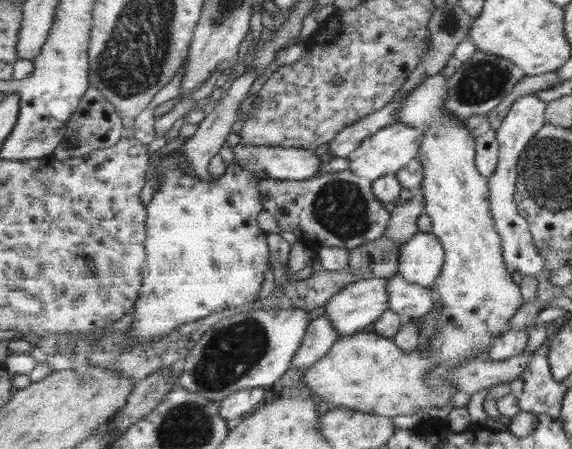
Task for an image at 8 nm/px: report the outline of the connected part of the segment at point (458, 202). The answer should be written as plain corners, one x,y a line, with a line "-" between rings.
436,74
420,82
420,86
416,86
400,102
397,122
402,126
425,130
425,138
422,140
422,148
418,154
418,159
422,161
422,168
425,172
421,192
426,197
425,212
432,217
432,232
438,236
446,251
441,276
435,282
435,291
442,302
442,309
438,315
434,341
430,343
419,341
418,349
412,353
406,353
400,348
400,345
396,344
393,337
386,337
376,331
358,331
341,337
330,348
330,352
309,367
304,374
304,383
310,385
314,391
314,397
331,404
331,408
346,407
362,411
362,413
393,417
450,406
450,399
454,392
458,392
458,387
452,383
446,383
440,387
428,385
426,378
430,370
440,364
448,368
458,368
474,358
487,357
490,344
510,330
510,320
524,304
519,279
507,268
506,259
504,259
502,237
496,229
492,203
490,203
488,178
482,176
477,167
476,138
469,132
466,125
462,125
457,119
452,119
450,114
444,110
444,99
448,97
448,79
442,74

